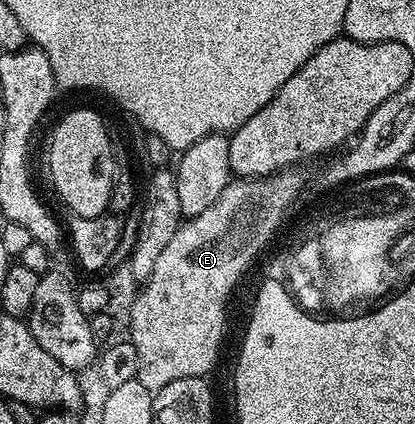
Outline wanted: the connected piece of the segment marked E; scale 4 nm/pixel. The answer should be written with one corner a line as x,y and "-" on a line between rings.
299,169
276,171
270,177
258,179
236,178
205,209
205,213
190,216
180,223
173,241
165,245
153,273
142,284
139,296
131,303
130,343
136,347
139,358
138,378
145,389
153,393
161,390
169,381
181,377
207,377
219,363
219,350
223,347
223,330
227,327
227,302
231,299
231,290
239,283
250,263
256,262
264,254
274,235
272,227
279,222
284,209
289,209
303,191
303,175

